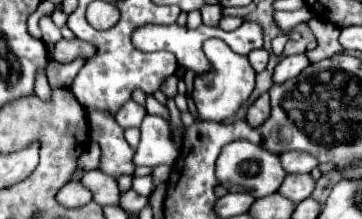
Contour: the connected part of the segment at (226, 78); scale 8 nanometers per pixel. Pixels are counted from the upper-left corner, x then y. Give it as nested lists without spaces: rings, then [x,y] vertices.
[[[207,39],[203,43],[203,51],[205,51],[207,59],[213,63],[213,73],[195,77],[191,97],[195,101],[199,121],[221,123],[221,121],[233,117],[235,111],[239,109],[239,105],[251,95],[251,91],[255,87],[255,71],[253,71],[253,67],[249,67],[247,57],[231,51],[229,45],[225,45],[221,39]]]

